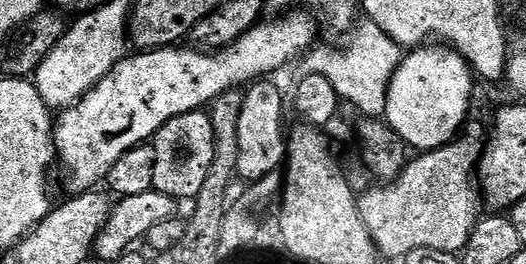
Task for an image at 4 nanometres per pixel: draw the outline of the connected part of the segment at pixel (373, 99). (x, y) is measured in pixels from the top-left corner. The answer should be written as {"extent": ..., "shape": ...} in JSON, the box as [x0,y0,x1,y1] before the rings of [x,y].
{"extent":[310,20,403,119],"shape":[[[372,20],[360,21],[348,39],[347,48],[341,50],[331,44],[321,44],[312,47],[310,74],[320,74],[332,83],[340,101],[349,102],[357,108],[364,117],[378,119],[387,110],[388,86],[392,76],[400,66],[403,49],[395,40],[385,34],[381,26]]]}

